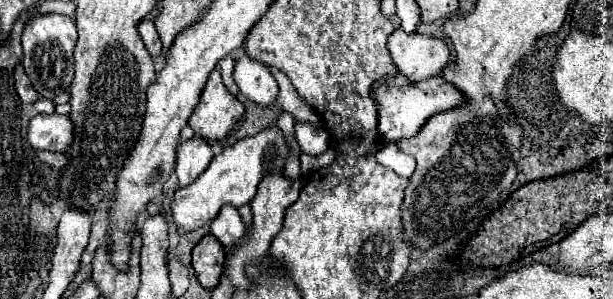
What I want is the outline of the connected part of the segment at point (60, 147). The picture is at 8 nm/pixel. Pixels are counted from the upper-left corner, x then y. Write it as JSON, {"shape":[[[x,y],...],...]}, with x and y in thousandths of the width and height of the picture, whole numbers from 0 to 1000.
{"shape":[[[59,381],[46,415],[46,482],[59,502],[104,508],[117,475],[121,421],[111,388]]]}

